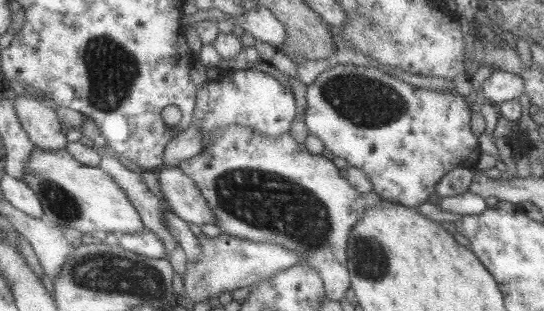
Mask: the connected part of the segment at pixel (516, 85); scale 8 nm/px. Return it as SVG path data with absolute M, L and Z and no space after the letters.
M496 70L490 73L480 88L479 100L496 107L504 102L517 100L524 93L524 82L518 74Z

